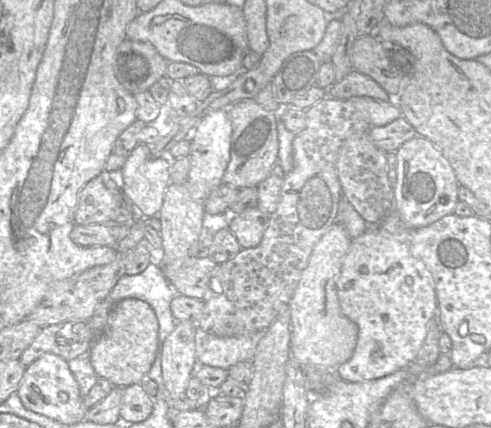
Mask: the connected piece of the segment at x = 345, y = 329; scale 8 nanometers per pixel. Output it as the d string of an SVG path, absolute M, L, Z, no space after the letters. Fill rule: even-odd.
M335 222L314 246L307 265L288 304L290 310L290 354L306 371L335 372L353 355L358 325L342 312L337 293L337 278L352 238Z

